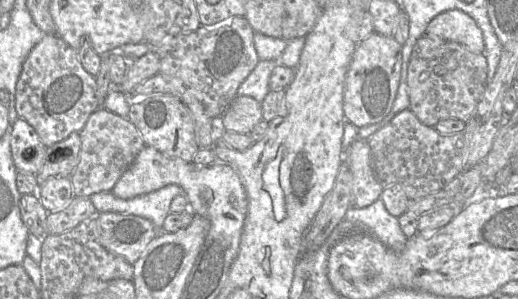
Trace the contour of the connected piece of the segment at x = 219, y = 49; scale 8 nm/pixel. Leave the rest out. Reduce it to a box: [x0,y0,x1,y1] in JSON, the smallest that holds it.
[151,16,259,118]

